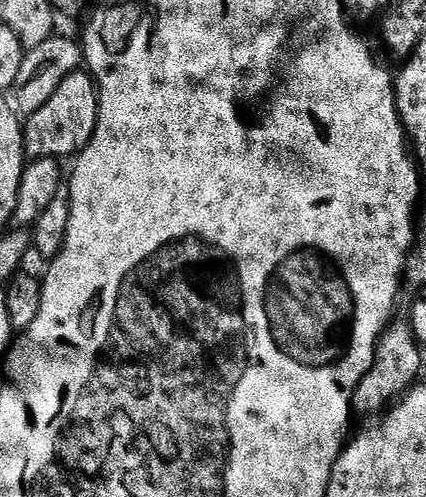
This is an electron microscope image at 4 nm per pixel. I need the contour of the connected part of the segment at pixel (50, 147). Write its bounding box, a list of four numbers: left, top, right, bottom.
[23,69,99,159]

